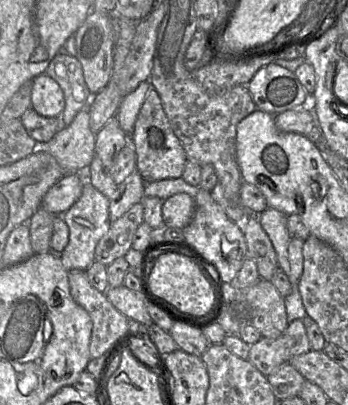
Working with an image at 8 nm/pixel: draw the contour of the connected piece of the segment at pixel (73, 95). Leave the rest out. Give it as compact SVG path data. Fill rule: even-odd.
M58 53L51 60L45 74L55 80L63 90L65 107L60 120L61 126L68 126L93 97L85 82L82 65L76 56Z

